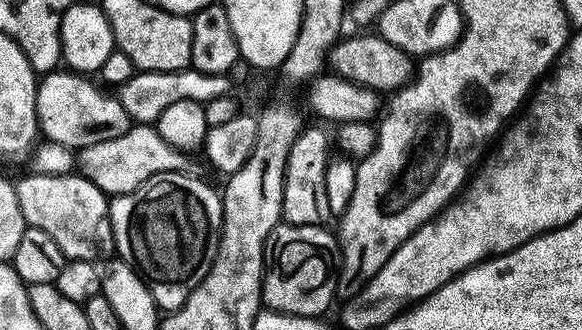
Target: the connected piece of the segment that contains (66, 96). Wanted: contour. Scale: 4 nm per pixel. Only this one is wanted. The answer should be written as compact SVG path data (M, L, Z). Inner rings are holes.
M55 71L53 73L47 73L38 82L38 94L36 95L36 115L38 116L38 128L41 136L48 141L55 141L56 143L64 143L64 147L73 149L75 151L88 147L92 143L104 143L104 139L116 139L116 135L124 135L124 131L128 131L131 127L131 119L124 111L124 107L118 102L117 96L111 95L110 97L106 93L101 93L96 86L93 85L93 80L87 79L85 76L79 75L73 71Z

